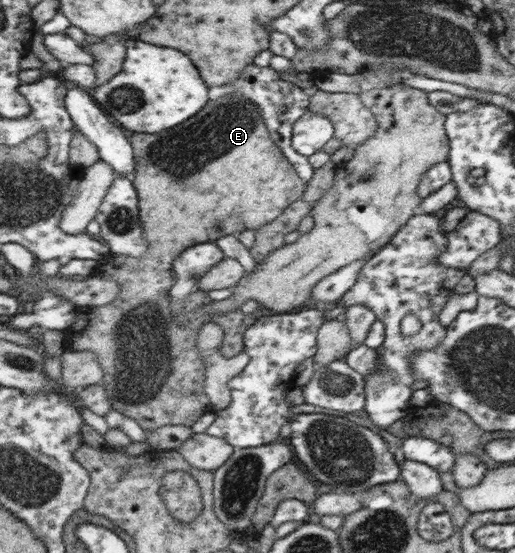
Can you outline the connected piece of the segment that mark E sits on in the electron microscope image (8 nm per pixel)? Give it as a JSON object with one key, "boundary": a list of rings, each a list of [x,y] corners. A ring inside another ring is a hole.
{"boundary":[[[225,95],[217,100],[210,100],[198,114],[194,114],[186,122],[164,130],[164,136],[160,132],[133,133],[128,138],[136,159],[133,186],[138,197],[138,216],[144,227],[144,237],[148,241],[148,252],[140,258],[107,255],[98,260],[97,275],[118,281],[120,294],[109,305],[80,308],[74,324],[64,330],[66,350],[91,350],[95,354],[103,368],[101,384],[106,389],[110,406],[135,419],[144,431],[158,430],[166,425],[191,427],[203,414],[210,411],[210,402],[204,392],[204,360],[196,347],[198,332],[204,324],[218,323],[222,328],[222,342],[218,350],[224,358],[232,358],[244,350],[244,330],[266,314],[262,307],[254,315],[244,314],[240,308],[227,314],[204,314],[202,307],[212,300],[206,292],[196,289],[184,300],[186,322],[178,322],[172,314],[169,298],[170,289],[175,282],[172,261],[183,250],[198,243],[214,243],[217,238],[235,235],[242,230],[256,231],[278,218],[286,207],[302,198],[307,189],[306,182],[270,138],[260,107],[250,99],[252,96],[248,95]]]}

